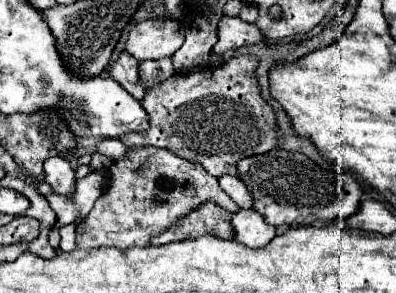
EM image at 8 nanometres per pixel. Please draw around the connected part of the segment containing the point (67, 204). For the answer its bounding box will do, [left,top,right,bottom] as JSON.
[49,170,107,224]

